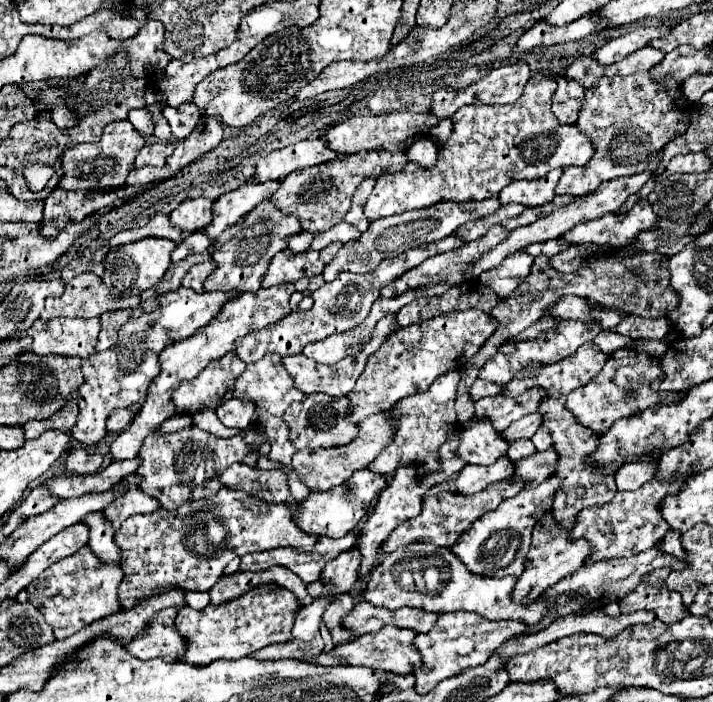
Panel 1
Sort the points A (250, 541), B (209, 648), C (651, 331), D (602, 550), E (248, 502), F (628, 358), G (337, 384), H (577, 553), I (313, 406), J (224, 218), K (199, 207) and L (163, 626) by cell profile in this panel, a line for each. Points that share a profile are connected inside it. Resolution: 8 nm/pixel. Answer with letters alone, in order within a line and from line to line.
A E
B
C
D
F
G
H
I
J
K
L

